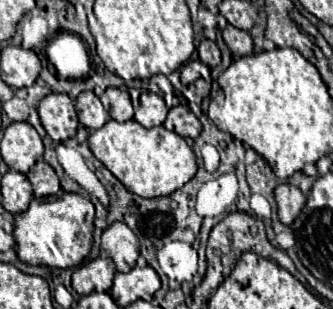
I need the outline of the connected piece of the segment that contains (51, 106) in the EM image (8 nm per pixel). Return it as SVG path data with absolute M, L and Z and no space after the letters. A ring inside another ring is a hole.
M48 94L38 104L38 114L44 130L54 142L64 142L76 134L78 116L68 94Z

